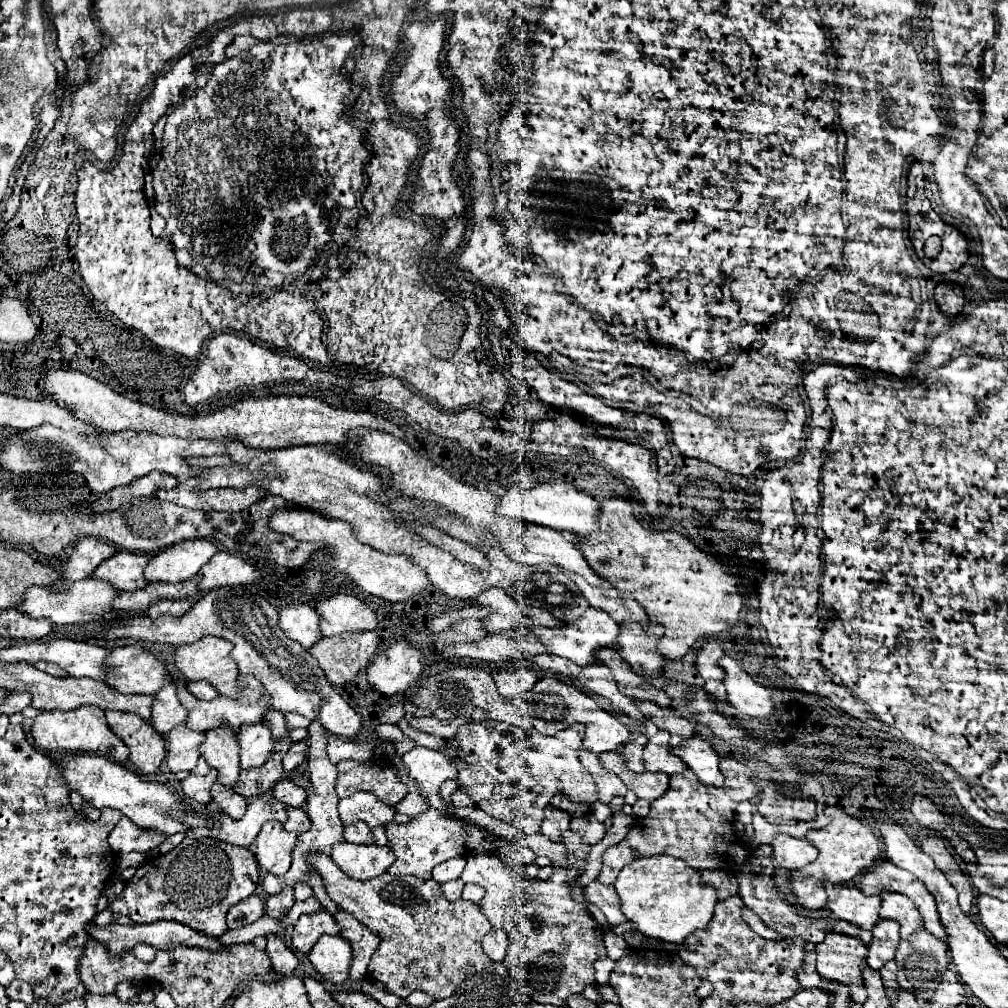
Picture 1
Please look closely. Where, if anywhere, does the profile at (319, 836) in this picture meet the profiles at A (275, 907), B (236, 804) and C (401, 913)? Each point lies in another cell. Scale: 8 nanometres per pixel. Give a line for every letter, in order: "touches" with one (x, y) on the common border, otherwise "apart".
A: touches (281, 890)
B: apart
C: touches (319, 874)

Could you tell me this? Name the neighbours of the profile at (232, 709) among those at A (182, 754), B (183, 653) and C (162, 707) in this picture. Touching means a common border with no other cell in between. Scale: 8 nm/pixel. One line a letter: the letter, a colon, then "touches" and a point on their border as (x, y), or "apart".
A: touches (193, 729)
B: touches (240, 690)
C: touches (181, 702)

